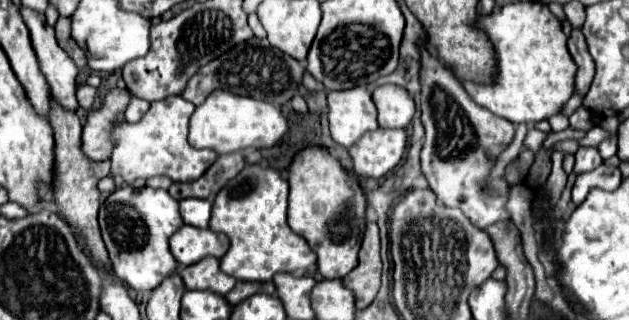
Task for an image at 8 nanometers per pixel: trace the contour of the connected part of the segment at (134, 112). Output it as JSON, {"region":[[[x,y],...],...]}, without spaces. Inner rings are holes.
{"region":[[[132,96],[130,104],[128,104],[128,110],[126,110],[126,120],[128,120],[128,122],[138,122],[138,120],[146,114],[148,108],[150,108],[150,102]]]}

